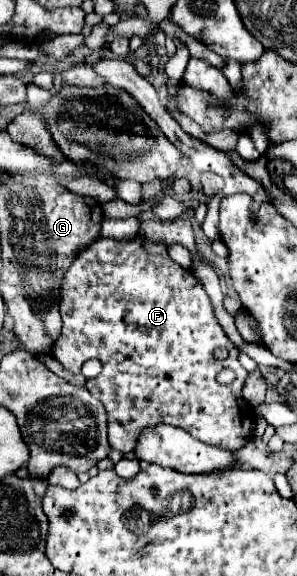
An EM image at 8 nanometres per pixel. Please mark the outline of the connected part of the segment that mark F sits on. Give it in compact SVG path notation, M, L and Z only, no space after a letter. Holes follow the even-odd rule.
M136 235L128 241L102 239L88 245L64 277L60 313L64 327L62 335L56 339L54 357L64 365L64 369L78 373L82 363L88 359L98 359L102 363L102 373L96 379L90 379L86 387L108 411L108 441L112 449L132 453L142 429L156 427L160 423L182 427L194 439L230 451L242 449L252 439L256 415L242 397L246 369L238 363L238 347L220 327L202 283L190 269L182 269L168 257L164 243ZM216 347L228 349L230 355L226 361L216 361L212 357ZM224 367L232 367L236 371L238 379L230 385L216 383L216 373Z

